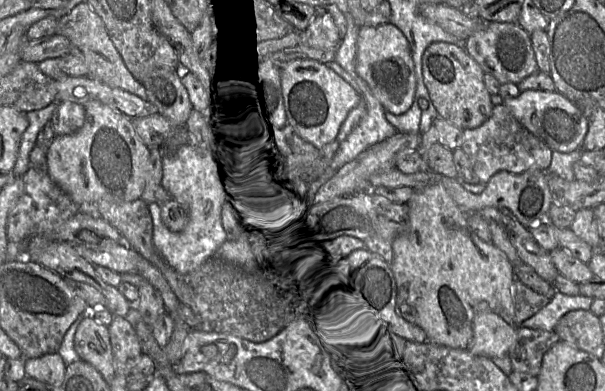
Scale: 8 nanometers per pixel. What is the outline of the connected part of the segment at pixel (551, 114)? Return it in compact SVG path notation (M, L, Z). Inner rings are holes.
M526 90L515 98L504 99L503 104L528 131L553 151L570 153L581 150L588 121L578 107L557 91Z

